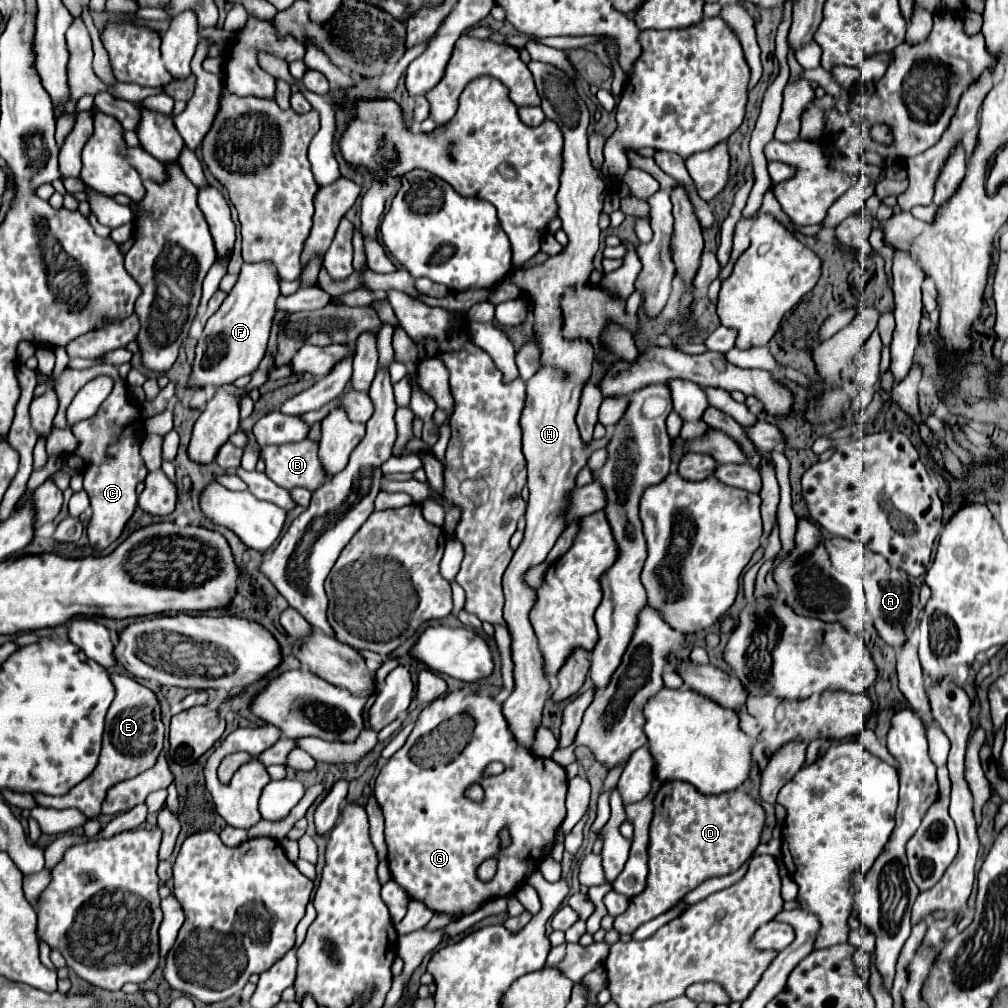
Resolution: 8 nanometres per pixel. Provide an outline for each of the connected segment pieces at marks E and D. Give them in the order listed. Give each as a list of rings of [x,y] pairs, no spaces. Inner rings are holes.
[[[112,673],[110,679],[116,687],[116,697],[106,715],[106,731],[104,731],[98,767],[94,769],[94,773],[90,777],[86,777],[82,783],[72,787],[62,797],[34,795],[34,799],[40,807],[52,807],[58,811],[76,807],[86,817],[96,817],[100,813],[100,803],[102,803],[108,787],[112,787],[118,781],[136,777],[138,773],[150,769],[156,763],[156,757],[162,751],[162,741],[164,741],[164,725],[160,721],[160,705],[156,701],[156,695],[132,677]]]
[[[666,781],[654,795],[654,819],[650,823],[650,843],[648,843],[648,885],[646,889],[632,897],[626,913],[614,919],[614,929],[618,933],[632,935],[642,923],[670,911],[688,891],[696,889],[700,883],[712,877],[722,877],[738,871],[760,845],[762,829],[766,821],[766,811],[758,801],[754,801],[744,791],[730,791],[726,795],[698,795],[694,787],[686,781]]]

